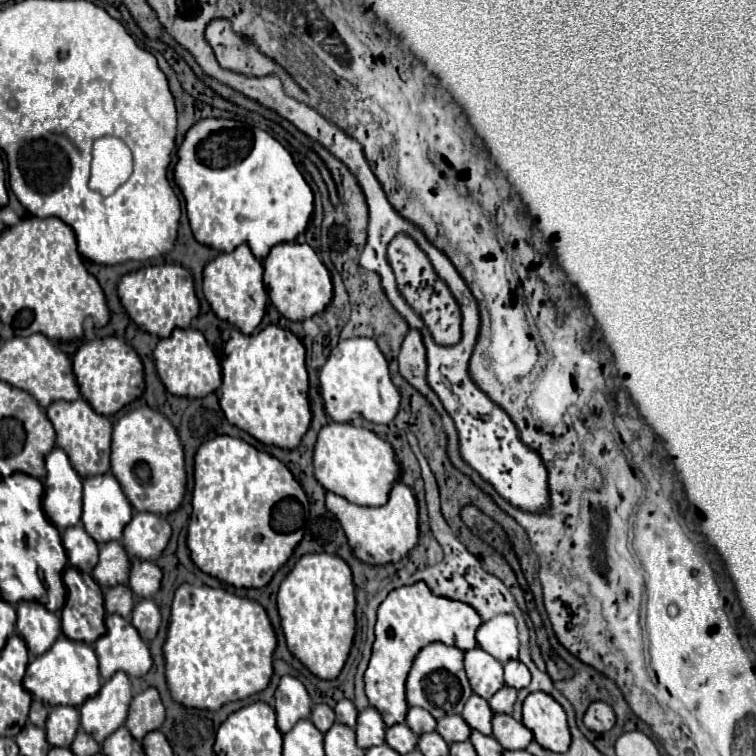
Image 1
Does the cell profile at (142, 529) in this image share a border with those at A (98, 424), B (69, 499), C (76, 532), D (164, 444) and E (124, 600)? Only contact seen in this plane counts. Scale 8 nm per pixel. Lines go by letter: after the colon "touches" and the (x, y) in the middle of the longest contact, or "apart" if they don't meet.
A: apart
B: apart
C: apart
D: touches (150, 511)
E: apart

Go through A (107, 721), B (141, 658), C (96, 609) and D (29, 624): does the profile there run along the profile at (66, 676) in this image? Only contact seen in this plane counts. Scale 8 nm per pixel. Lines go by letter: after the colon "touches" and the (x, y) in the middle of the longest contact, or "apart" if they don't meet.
A: touches (92, 695)
B: touches (98, 662)
C: touches (76, 639)
D: touches (48, 647)

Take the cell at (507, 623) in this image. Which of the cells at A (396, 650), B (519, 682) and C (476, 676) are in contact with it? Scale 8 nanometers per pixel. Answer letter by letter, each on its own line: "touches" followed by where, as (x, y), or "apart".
A: touches (475, 634)
B: touches (510, 659)
C: touches (490, 654)

